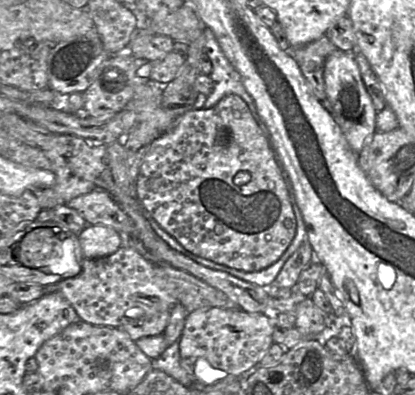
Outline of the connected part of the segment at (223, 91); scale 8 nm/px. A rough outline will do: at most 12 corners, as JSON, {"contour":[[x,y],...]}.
{"contour":[[204,27],[204,52],[212,63],[213,90],[202,109],[229,94],[248,105],[262,132],[267,127],[240,74]]}

